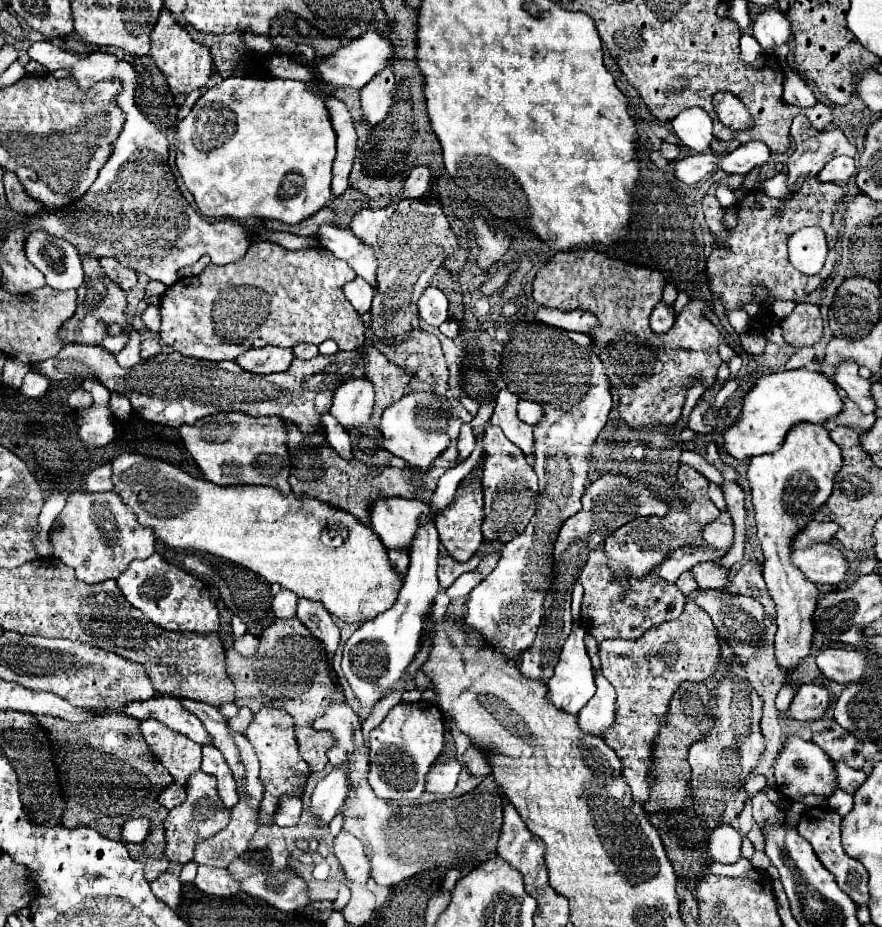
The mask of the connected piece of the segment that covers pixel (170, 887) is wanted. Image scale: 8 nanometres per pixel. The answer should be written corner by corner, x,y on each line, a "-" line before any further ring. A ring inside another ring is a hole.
162,872
150,886
152,886
152,892
156,894
158,900
162,900
172,910
178,908
178,904
180,904
180,886
182,886
178,876
174,876
170,872

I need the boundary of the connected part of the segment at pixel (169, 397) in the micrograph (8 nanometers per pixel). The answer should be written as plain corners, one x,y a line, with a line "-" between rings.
66,344
58,356
44,360
42,364
34,364
32,368
40,370
48,380
68,380
68,382
80,382
84,378
96,378
100,380
110,392
118,392
130,398
132,408
148,422
172,426
178,428
180,424
194,424
202,416
218,414
218,412
244,412
250,416
280,416
286,420
296,422
302,428
302,434
308,438
314,424
320,424
320,416
330,410
332,394
334,390
344,384
350,378
364,378
364,360
360,360
360,354
356,350
338,350
332,356
318,354
312,360
292,360
290,368
280,374
268,374
258,376
244,372
236,362
208,362
208,360
196,360
182,356
180,352
162,352
150,360
140,360
132,368
118,366
116,358
106,352
100,346
86,346
86,344

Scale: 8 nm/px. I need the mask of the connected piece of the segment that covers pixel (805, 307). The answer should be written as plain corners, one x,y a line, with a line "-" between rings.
796,304
790,316
780,322
784,340
794,346
814,346
822,338
822,316
814,304

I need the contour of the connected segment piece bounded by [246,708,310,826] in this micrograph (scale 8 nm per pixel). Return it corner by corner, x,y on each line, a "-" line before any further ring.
262,708
258,714
254,714
254,720
250,722
250,726
246,730
246,738
250,740
254,752
256,752
258,760
260,760
260,768
262,768
260,770
260,780
266,786
266,796
262,800
258,822
262,826
268,826
274,820
274,810
278,806
278,798
282,794
286,794
286,792
292,792
292,790
302,792
304,786
306,786
306,780
310,776
310,768
298,754
292,716
286,714
284,710

